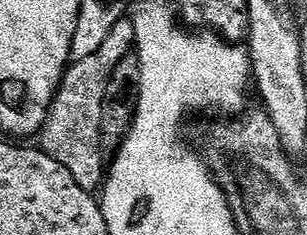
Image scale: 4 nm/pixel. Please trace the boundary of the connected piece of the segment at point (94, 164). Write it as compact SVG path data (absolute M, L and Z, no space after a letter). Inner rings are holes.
M124 17L119 23L112 25L112 33L108 33L104 45L100 45L96 53L73 60L67 67L66 75L54 97L54 104L50 107L46 123L40 132L41 150L52 157L52 161L60 161L60 165L64 165L64 169L68 169L72 177L76 177L76 185L80 185L80 189L91 193L97 192L104 183L104 152L100 137L104 89L108 89L108 77L112 77L116 65L120 65L120 61L124 61L124 57L134 50L134 20Z

